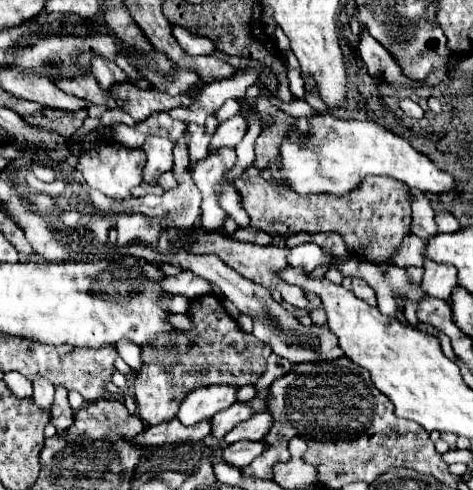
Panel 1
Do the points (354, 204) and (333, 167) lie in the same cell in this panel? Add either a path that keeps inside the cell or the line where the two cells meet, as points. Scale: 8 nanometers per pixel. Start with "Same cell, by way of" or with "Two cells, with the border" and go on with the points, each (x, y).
Two cells, with the border (304, 195), (330, 195), (332, 199), (335, 197), (341, 198), (362, 187), (365, 179), (384, 176)

